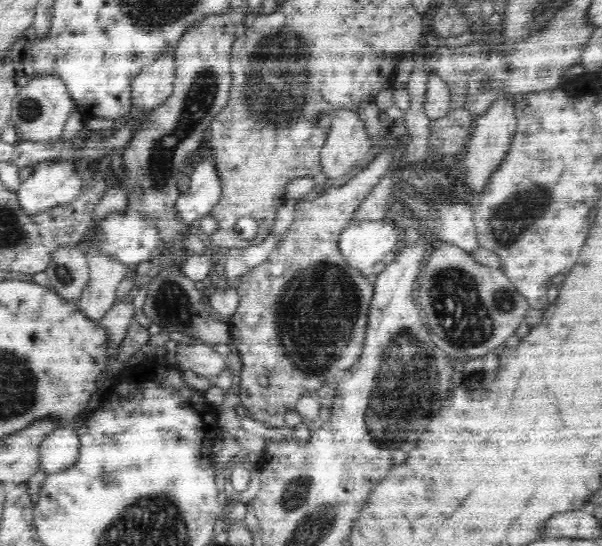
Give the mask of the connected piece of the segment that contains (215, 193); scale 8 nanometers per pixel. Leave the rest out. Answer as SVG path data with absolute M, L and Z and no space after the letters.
M205 144L199 151L202 160L189 176L189 189L176 199L173 208L181 222L188 225L209 214L221 197L220 177L210 150L211 146Z

